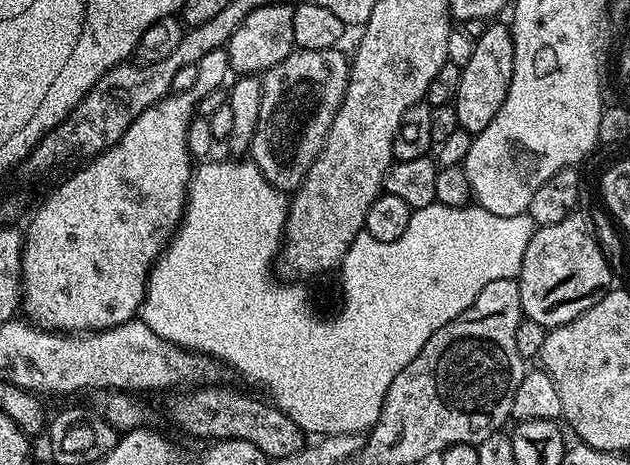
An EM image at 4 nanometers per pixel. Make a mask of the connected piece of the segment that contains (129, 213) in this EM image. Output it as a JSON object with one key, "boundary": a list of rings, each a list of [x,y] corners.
{"boundary":[[[225,49],[208,52],[197,67],[198,79],[192,88],[171,93],[152,104],[152,108],[140,112],[118,142],[82,164],[71,178],[64,179],[31,216],[22,243],[20,302],[31,323],[55,332],[97,332],[129,322],[141,311],[150,269],[173,238],[186,208],[192,177],[188,124],[197,111],[198,101],[208,96],[208,92],[225,87],[226,74],[231,73],[230,57]]]}

